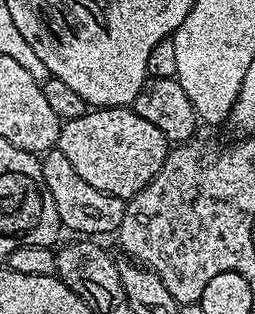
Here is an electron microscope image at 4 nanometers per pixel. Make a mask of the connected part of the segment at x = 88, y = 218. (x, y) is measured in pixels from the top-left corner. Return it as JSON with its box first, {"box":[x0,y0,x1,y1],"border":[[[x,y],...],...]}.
{"box":[40,149,125,237],"border":[[[58,149],[43,152],[40,159],[42,177],[46,181],[46,189],[50,189],[50,197],[54,197],[54,209],[58,209],[61,228],[68,227],[80,237],[100,237],[119,232],[124,216],[125,200],[114,197],[110,193],[102,193],[102,189],[94,189],[94,185],[82,181],[78,177],[74,165]]]}

